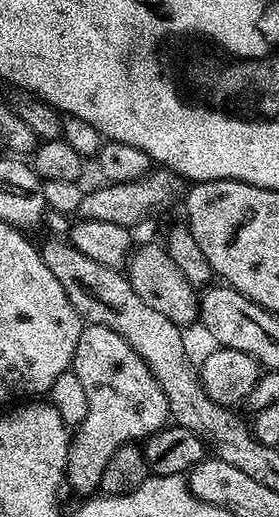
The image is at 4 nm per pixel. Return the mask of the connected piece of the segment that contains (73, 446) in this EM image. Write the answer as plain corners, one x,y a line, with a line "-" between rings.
86,324
83,327
72,370
80,378
84,394
88,394
88,414
71,435
64,480
68,488
86,498
99,491
101,475
116,450
162,431
171,414
168,398
164,398
164,390
153,370
120,334
108,330
108,326

